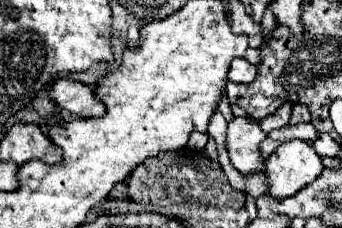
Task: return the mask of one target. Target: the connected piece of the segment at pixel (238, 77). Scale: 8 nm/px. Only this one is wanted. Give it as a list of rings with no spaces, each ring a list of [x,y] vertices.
[[[245,58],[233,60],[231,68],[229,68],[229,80],[235,84],[251,84],[257,76],[257,68],[253,64],[249,64]]]

